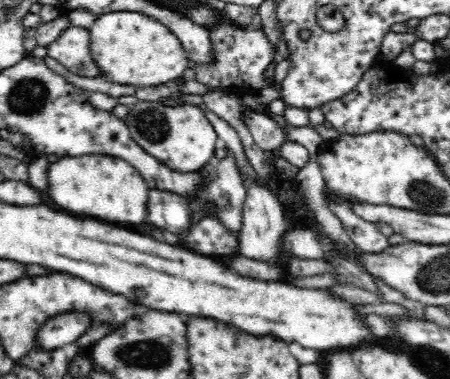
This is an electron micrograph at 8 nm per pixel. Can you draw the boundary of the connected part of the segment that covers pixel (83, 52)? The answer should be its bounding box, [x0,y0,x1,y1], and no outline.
[46,28,101,78]

